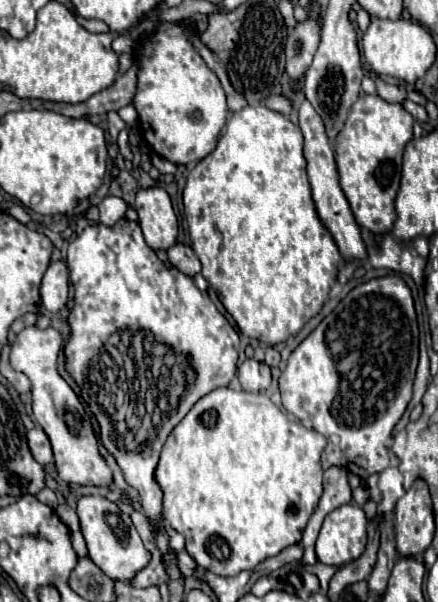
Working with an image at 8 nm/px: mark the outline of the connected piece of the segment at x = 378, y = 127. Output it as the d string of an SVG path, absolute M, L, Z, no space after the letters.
M360 95L348 113L342 133L336 137L336 163L340 187L360 227L386 233L396 221L394 199L400 185L402 153L412 139L414 119L398 103L386 103L378 95Z

